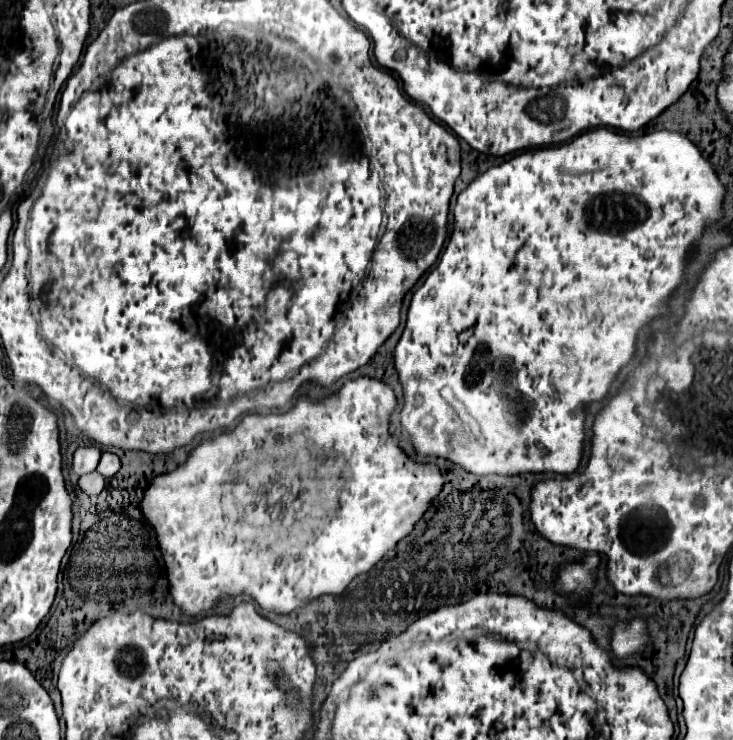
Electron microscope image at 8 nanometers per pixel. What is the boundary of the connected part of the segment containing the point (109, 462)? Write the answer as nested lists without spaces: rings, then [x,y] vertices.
[[[102,452],[102,458],[100,458],[100,464],[98,464],[98,472],[106,478],[114,476],[116,472],[120,470],[120,458],[118,454],[114,452]]]

